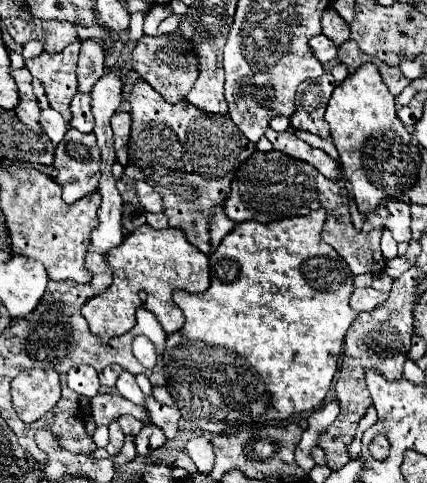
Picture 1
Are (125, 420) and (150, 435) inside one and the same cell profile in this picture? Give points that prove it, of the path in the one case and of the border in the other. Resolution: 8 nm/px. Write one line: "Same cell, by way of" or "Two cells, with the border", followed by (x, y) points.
Two cells, with the border (134, 436), (136, 436), (142, 430), (142, 427), (145, 424)

